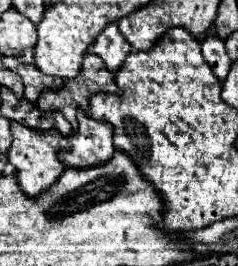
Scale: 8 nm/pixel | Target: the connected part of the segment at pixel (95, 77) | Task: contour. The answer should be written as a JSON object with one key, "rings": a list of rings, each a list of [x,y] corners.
{"rings":[[[87,53],[83,59],[81,75],[77,75],[77,79],[67,79],[61,91],[45,91],[37,105],[43,111],[61,111],[75,129],[75,111],[77,107],[83,107],[87,111],[89,95],[93,91],[117,93],[119,87],[113,81],[113,73],[105,67],[105,63],[101,63],[101,57]]]}

